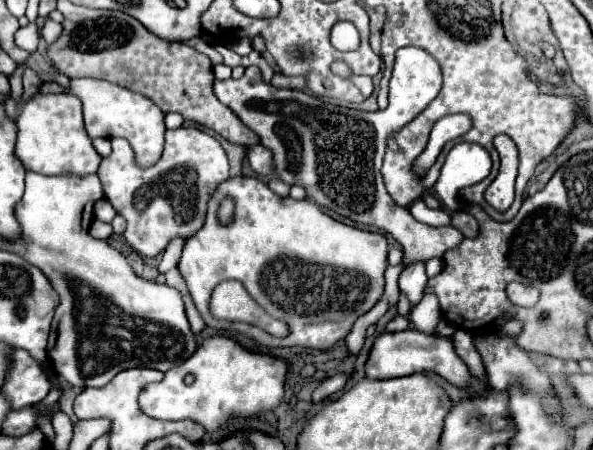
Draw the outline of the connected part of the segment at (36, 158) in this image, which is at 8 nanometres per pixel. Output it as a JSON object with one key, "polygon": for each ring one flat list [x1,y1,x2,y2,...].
{"polygon":[[36,94,30,98,18,120,16,156,26,170,58,176,58,174,96,174,100,166,100,154,94,150,82,122,82,104,72,94]]}

